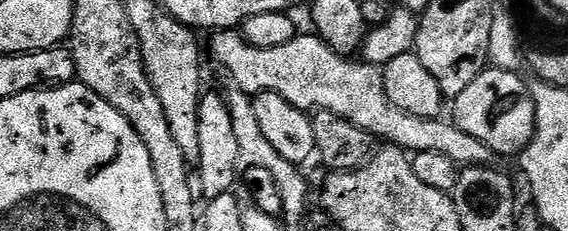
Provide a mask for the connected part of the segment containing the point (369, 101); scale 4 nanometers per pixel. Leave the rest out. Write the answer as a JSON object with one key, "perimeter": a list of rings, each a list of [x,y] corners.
{"perimeter":[[[219,30],[211,37],[214,39],[210,42],[210,54],[230,73],[230,78],[234,81],[231,83],[248,95],[255,96],[267,90],[278,93],[284,100],[303,112],[317,112],[319,110],[336,112],[336,116],[344,116],[344,120],[356,124],[356,128],[364,128],[375,139],[383,138],[381,140],[383,143],[399,146],[401,150],[414,154],[440,152],[440,156],[448,156],[448,160],[457,162],[462,168],[488,166],[495,161],[496,155],[489,148],[480,144],[480,140],[476,140],[476,136],[468,136],[468,132],[455,126],[453,121],[442,122],[441,117],[412,116],[408,112],[396,108],[396,104],[392,104],[392,100],[388,100],[388,96],[384,92],[382,71],[379,67],[370,66],[361,60],[350,62],[354,60],[337,54],[324,39],[318,37],[317,33],[309,33],[299,33],[298,37],[293,38],[288,44],[280,44],[280,48],[256,48],[252,44],[248,44],[238,30]]]}

